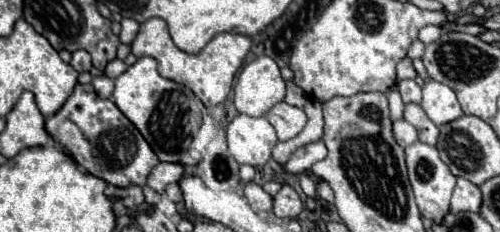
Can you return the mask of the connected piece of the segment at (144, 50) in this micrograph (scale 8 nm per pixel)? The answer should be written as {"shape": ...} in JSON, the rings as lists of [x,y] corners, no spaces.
{"shape":[[[149,18],[147,22],[141,24],[141,30],[139,30],[137,38],[133,40],[131,48],[137,58],[141,58],[141,56],[155,58],[159,62],[161,76],[187,86],[207,108],[213,108],[229,96],[231,86],[233,86],[233,78],[251,48],[251,38],[243,36],[243,34],[231,34],[231,32],[217,34],[199,54],[187,54],[173,44],[165,20]]]}

